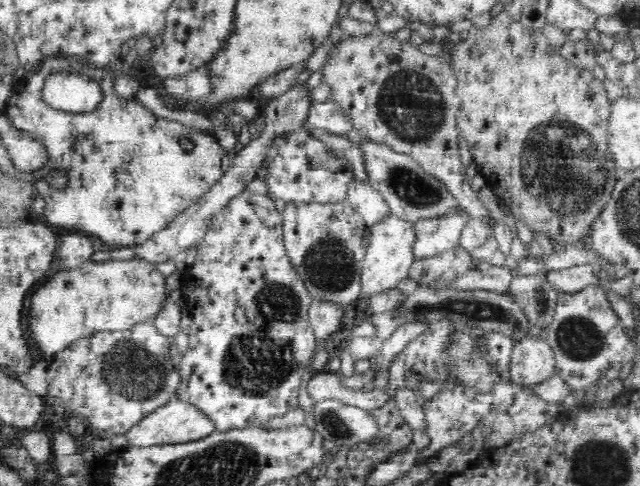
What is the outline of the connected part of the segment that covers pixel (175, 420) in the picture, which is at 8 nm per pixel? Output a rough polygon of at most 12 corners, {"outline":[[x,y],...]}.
{"outline":[[171,401],[125,433],[130,446],[188,443],[215,432],[197,407]]}

